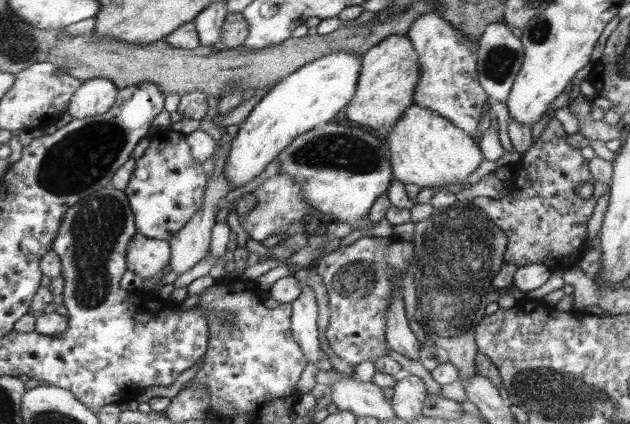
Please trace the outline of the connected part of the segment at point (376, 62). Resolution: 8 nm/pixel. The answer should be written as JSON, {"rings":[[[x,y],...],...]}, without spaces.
{"rings":[[[390,35],[367,54],[362,54],[359,86],[346,110],[350,121],[368,125],[380,133],[390,133],[405,111],[415,103],[416,86],[420,81],[419,56],[407,35]]]}

